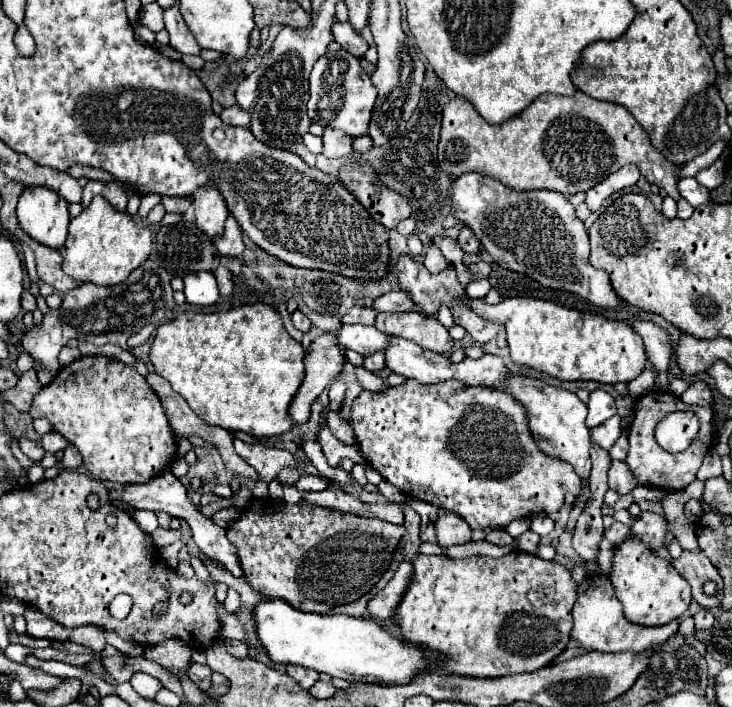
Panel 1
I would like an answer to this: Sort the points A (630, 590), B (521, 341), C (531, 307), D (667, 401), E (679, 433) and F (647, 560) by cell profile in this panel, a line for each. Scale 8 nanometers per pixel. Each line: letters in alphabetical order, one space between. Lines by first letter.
A F
B C
D
E

